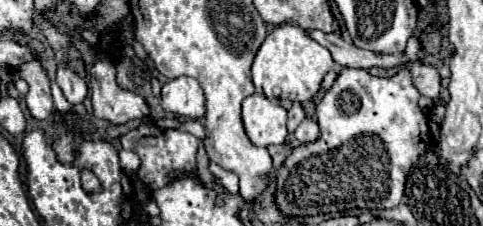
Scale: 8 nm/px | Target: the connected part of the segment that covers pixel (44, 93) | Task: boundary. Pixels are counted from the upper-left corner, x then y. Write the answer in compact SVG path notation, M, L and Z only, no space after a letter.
M32 57L30 61L24 61L22 65L18 65L18 75L26 79L26 83L30 85L26 103L28 103L32 117L46 119L54 111L54 103L50 95L50 77L44 65L40 63L40 59Z

